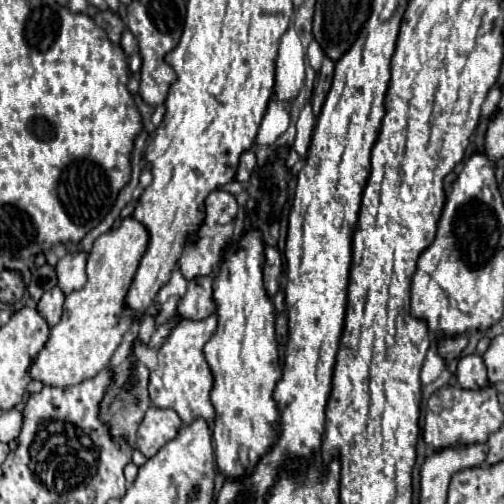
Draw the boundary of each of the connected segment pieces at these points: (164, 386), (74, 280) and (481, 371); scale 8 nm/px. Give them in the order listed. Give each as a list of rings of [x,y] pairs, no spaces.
[[[211,314],[205,320],[183,320],[179,322],[159,350],[159,364],[149,374],[149,398],[157,408],[171,408],[179,414],[183,424],[191,424],[197,418],[203,418],[209,426],[215,420],[215,410],[211,408],[211,388],[213,376],[203,356],[205,342],[213,336],[217,328],[217,316]]]
[[[75,252],[75,254],[65,254],[57,266],[57,286],[61,288],[61,292],[67,296],[79,288],[83,288],[83,284],[87,282],[85,278],[85,262],[87,262],[87,254],[85,252]]]
[[[477,352],[459,358],[457,380],[459,380],[459,386],[463,388],[483,388],[489,382],[483,358]]]

